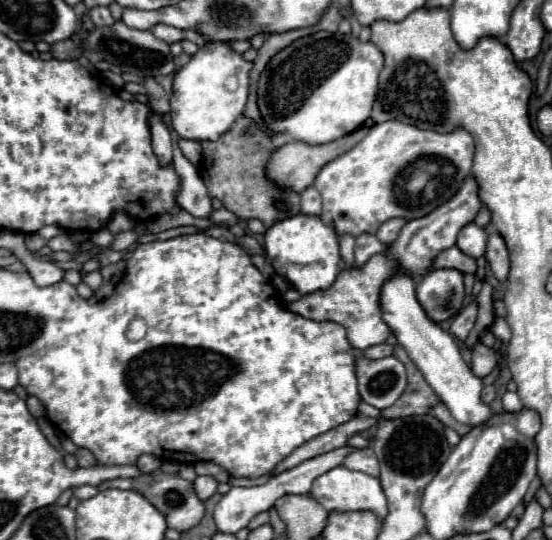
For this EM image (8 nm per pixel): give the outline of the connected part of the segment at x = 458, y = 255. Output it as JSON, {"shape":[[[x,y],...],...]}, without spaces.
{"shape":[[[452,246],[452,248],[444,250],[436,258],[436,262],[434,262],[432,268],[456,268],[456,270],[460,270],[464,274],[474,274],[476,272],[476,260],[470,258],[470,256],[466,256],[464,252],[460,252],[460,248]]]}

